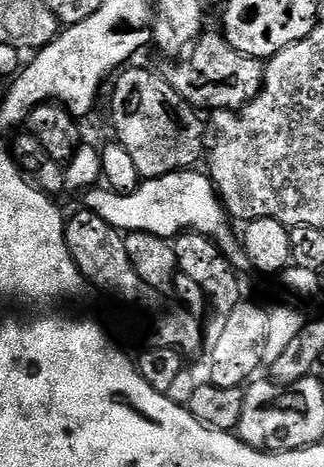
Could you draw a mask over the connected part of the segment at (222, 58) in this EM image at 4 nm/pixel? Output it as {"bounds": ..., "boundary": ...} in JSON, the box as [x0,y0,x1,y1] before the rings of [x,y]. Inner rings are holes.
{"bounds":[167,29,265,112],"boundary":[[[212,29],[197,38],[184,58],[177,62],[181,61],[167,71],[167,78],[175,93],[195,109],[209,107],[210,112],[240,109],[261,92],[265,80],[265,63],[262,60],[239,53],[226,41],[224,34],[217,32],[216,35]]]}

